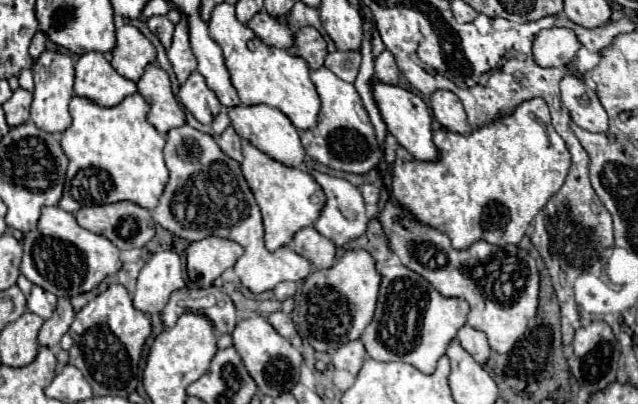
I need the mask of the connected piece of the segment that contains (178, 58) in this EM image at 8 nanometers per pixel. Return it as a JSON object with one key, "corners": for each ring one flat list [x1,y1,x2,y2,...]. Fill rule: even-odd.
{"corners":[[181,20,177,26,175,26,175,34,173,34,173,44,171,48,167,50,167,56,169,56,169,62,173,66,173,72,179,80,179,86,185,84,185,80,195,72,197,68,197,60,191,52,191,46,189,46,189,34,187,34,187,22]]}

